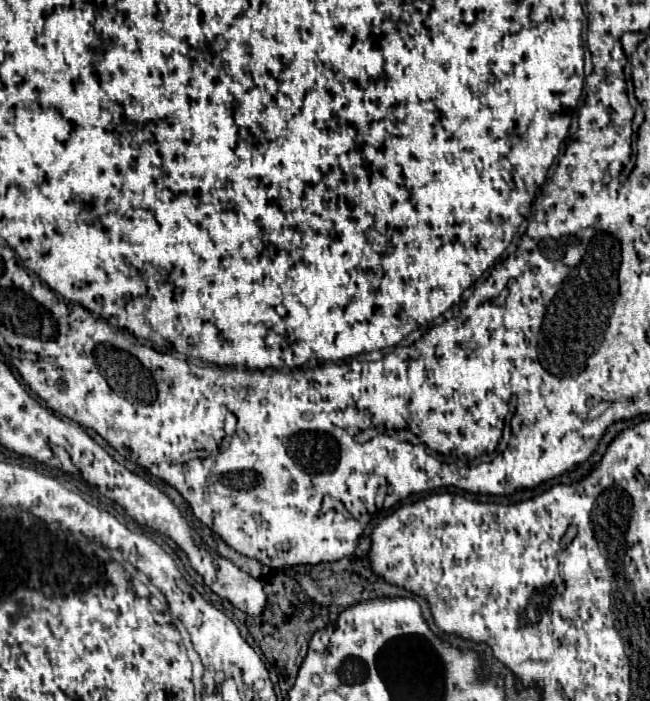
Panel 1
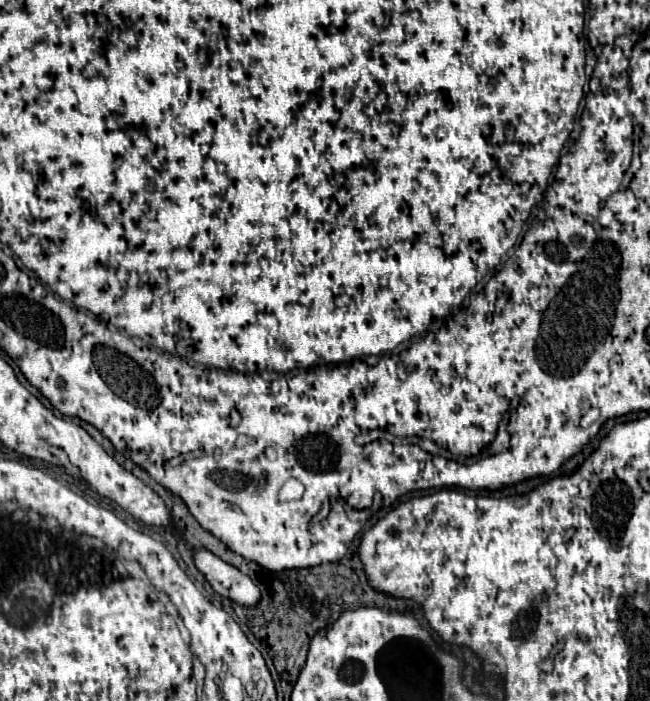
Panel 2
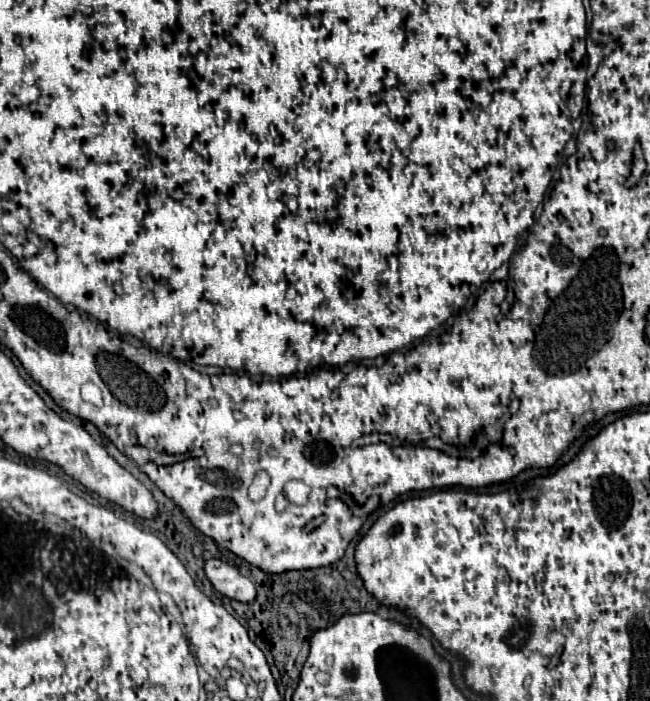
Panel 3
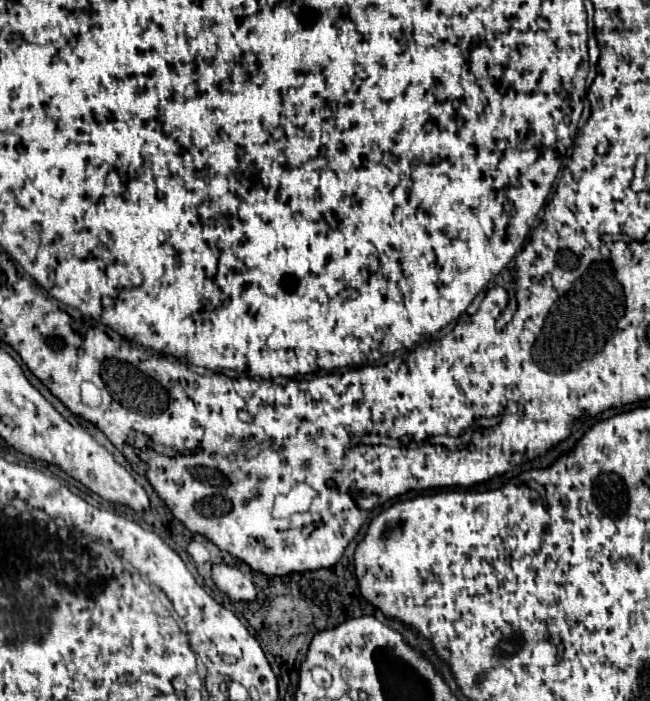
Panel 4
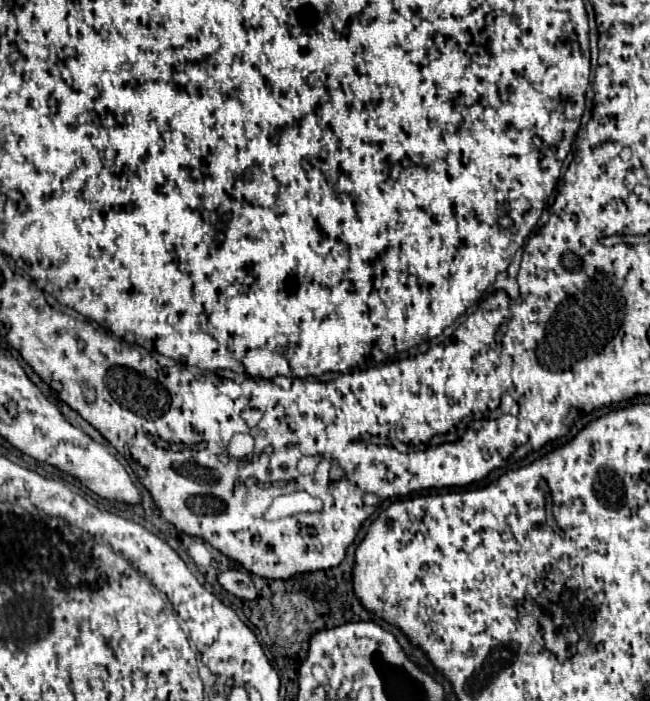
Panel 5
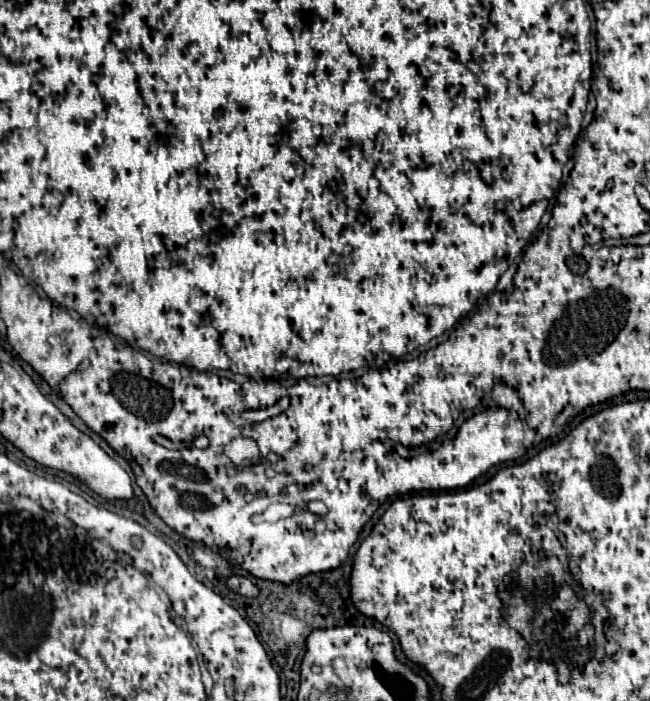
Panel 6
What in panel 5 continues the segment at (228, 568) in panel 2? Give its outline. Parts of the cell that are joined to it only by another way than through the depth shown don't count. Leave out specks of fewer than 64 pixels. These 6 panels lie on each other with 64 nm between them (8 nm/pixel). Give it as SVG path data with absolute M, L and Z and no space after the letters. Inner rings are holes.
M224 570L218 574L218 582L224 590L228 590L230 594L234 594L238 598L246 598L246 600L256 598L256 588L254 588L254 584L246 572Z

